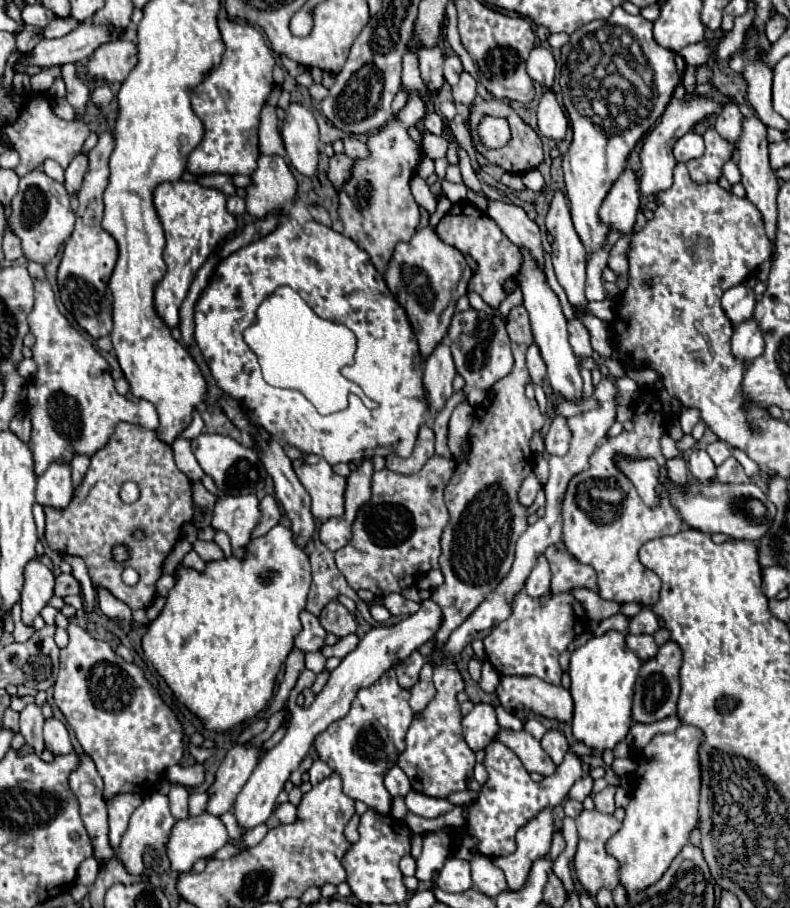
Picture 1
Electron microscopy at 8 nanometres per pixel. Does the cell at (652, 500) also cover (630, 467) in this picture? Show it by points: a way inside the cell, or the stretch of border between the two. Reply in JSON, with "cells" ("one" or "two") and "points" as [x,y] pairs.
{"cells":"one","points":[[647,479]]}

